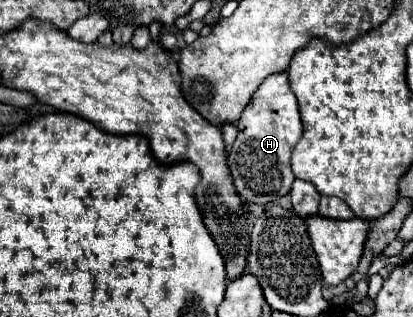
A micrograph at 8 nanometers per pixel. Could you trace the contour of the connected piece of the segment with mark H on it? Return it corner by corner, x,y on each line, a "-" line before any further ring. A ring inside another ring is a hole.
287,72
267,76
263,80
263,84
255,90
251,102
243,110
237,128
239,134
233,142
227,164
239,196
247,202
255,202
261,206
281,200
291,190
291,184
295,180
289,158
295,144
301,140
303,130
297,98
289,86

